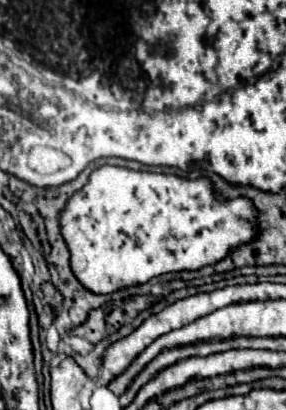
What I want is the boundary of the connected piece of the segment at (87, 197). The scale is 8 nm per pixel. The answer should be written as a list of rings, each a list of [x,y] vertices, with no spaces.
[[[103,165],[97,167],[87,185],[79,189],[65,203],[59,215],[61,235],[69,249],[69,263],[73,275],[91,293],[109,295],[125,287],[143,285],[149,279],[177,271],[197,271],[205,265],[223,261],[235,247],[251,243],[259,237],[259,211],[255,211],[251,199],[219,199],[211,187],[211,181],[183,179],[167,173],[133,171],[127,167]]]

